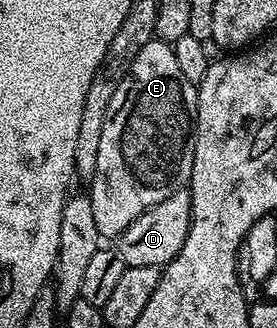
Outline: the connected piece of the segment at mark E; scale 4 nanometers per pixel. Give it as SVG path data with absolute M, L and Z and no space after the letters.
M154 40L148 42L135 56L131 68L125 74L125 79L115 88L115 96L111 96L111 104L107 108L107 120L103 120L103 136L99 136L99 160L95 164L95 176L91 180L91 188L87 193L91 200L91 212L95 212L95 228L99 228L102 239L116 240L121 237L121 233L131 225L136 218L143 216L147 208L159 204L159 200L167 200L171 192L182 189L188 183L193 171L193 136L195 133L195 119L197 117L197 87L191 84L191 80L183 77L183 72L179 68L179 63L175 60L175 52L168 42Z

